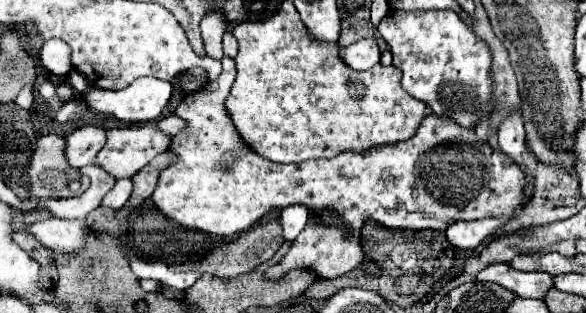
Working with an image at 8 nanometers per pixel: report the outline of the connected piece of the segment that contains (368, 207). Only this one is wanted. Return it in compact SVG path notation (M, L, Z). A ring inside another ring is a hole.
M224 57L220 77L216 81L208 81L204 87L200 87L200 91L186 95L174 111L176 117L186 121L186 127L170 141L170 151L176 155L176 159L160 171L158 185L152 193L152 203L178 225L220 237L232 237L236 233L242 233L256 225L268 211L286 209L290 205L304 205L312 215L318 215L326 209L334 211L340 215L342 223L352 231L352 237L344 237L340 235L340 227L334 223L308 223L304 231L294 239L282 261L266 269L264 279L268 281L280 279L292 269L306 269L320 279L334 279L354 269L362 269L366 275L378 277L380 267L372 261L366 261L366 255L360 245L360 231L366 221L374 221L388 229L432 229L444 233L446 227L450 223L456 223L458 219L474 221L484 217L512 215L524 203L524 173L520 171L520 167L508 155L494 151L490 145L480 145L480 149L476 149L478 139L474 131L458 127L456 123L452 123L452 119L438 119L436 115L428 115L422 121L418 133L402 143L372 147L372 151L366 153L346 151L332 159L314 159L290 165L272 163L254 153L244 143L224 107L234 77L234 59Z

